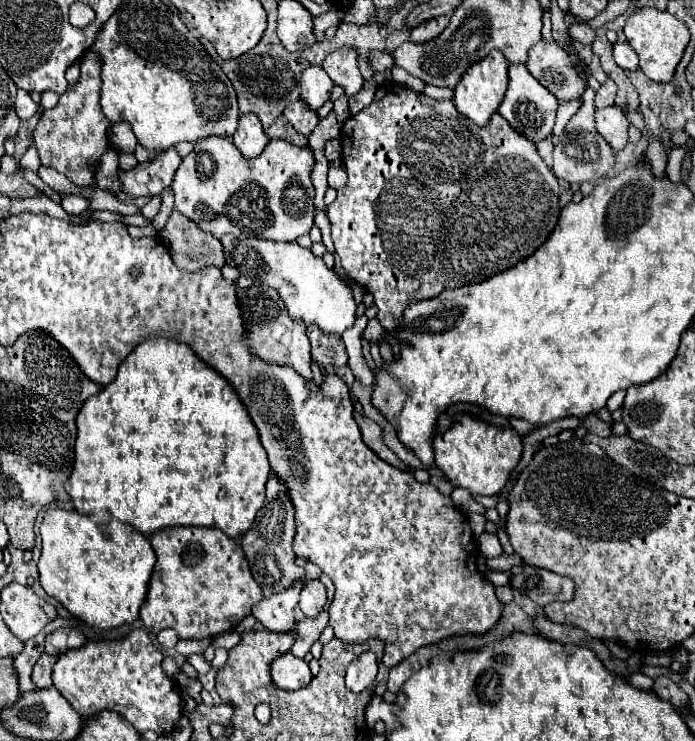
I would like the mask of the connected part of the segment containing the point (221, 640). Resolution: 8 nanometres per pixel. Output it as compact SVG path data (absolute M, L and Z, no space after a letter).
M232 630L232 632L228 632L228 634L222 634L222 636L216 636L216 638L210 640L210 644L212 644L214 648L226 648L226 650L234 648L238 642L240 642L240 634L238 634L236 630Z

